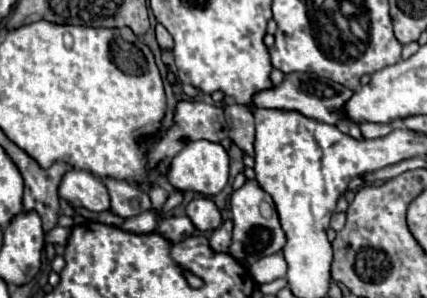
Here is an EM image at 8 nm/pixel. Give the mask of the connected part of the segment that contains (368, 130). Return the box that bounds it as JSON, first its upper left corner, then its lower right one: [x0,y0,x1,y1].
[360,123,392,139]

